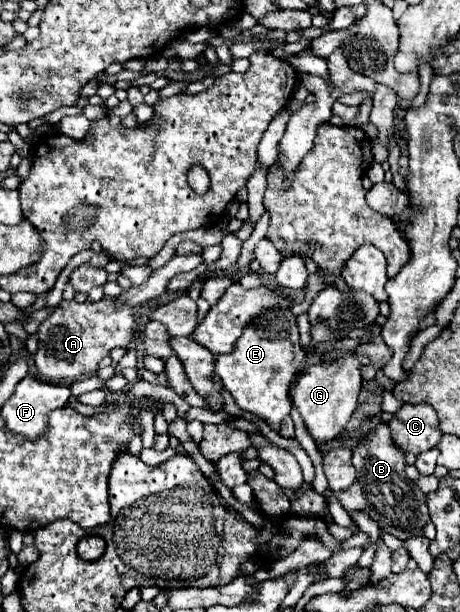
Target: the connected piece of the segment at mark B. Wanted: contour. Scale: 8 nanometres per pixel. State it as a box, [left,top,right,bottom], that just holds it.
[335,421,429,539]

